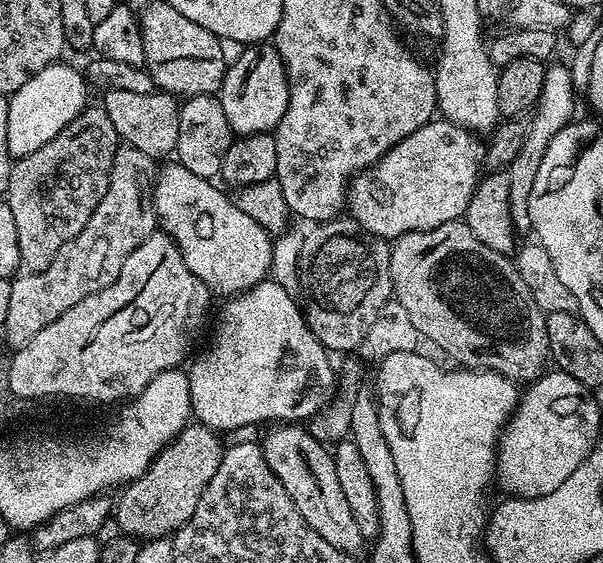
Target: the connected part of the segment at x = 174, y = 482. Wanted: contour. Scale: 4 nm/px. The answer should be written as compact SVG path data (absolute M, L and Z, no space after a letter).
M197 421L189 422L182 428L176 434L176 438L158 452L156 460L133 483L127 484L119 492L120 500L117 498L114 503L114 517L118 521L121 532L132 536L137 541L147 541L171 536L179 531L182 525L186 525L194 509L198 509L198 501L206 485L210 485L210 477L218 473L218 465L222 461L225 449L225 444L220 443L220 439L221 436L217 432Z

